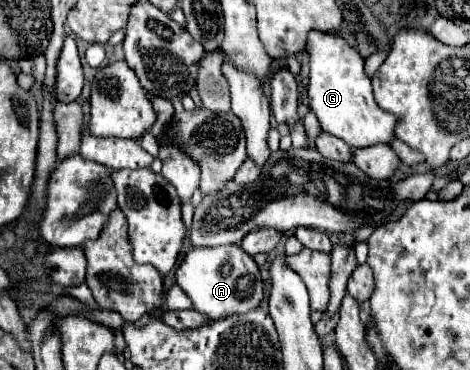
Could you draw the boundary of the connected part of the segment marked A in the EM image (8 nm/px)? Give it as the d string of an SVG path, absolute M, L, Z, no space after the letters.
M240 245L190 249L176 269L176 281L192 299L194 309L206 313L214 321L256 309L264 299L260 267L256 265L252 255L242 251Z

